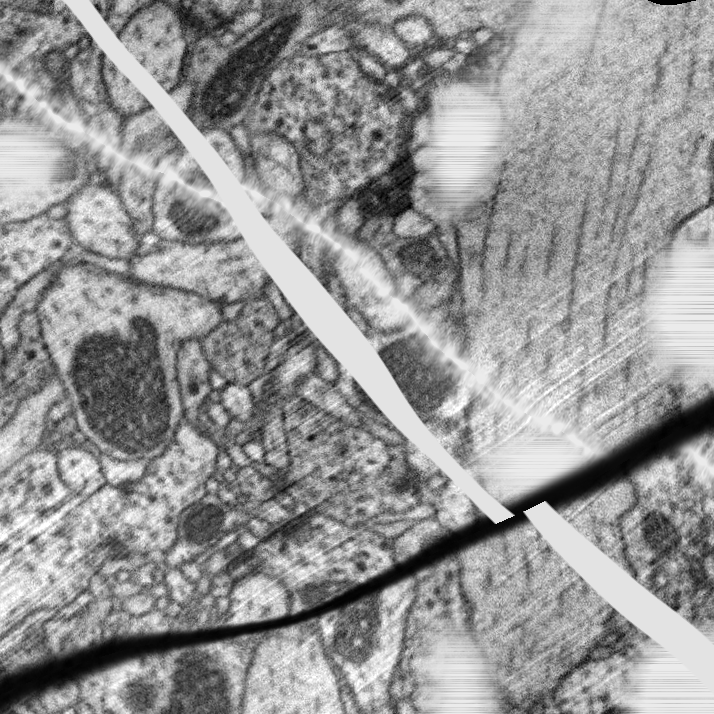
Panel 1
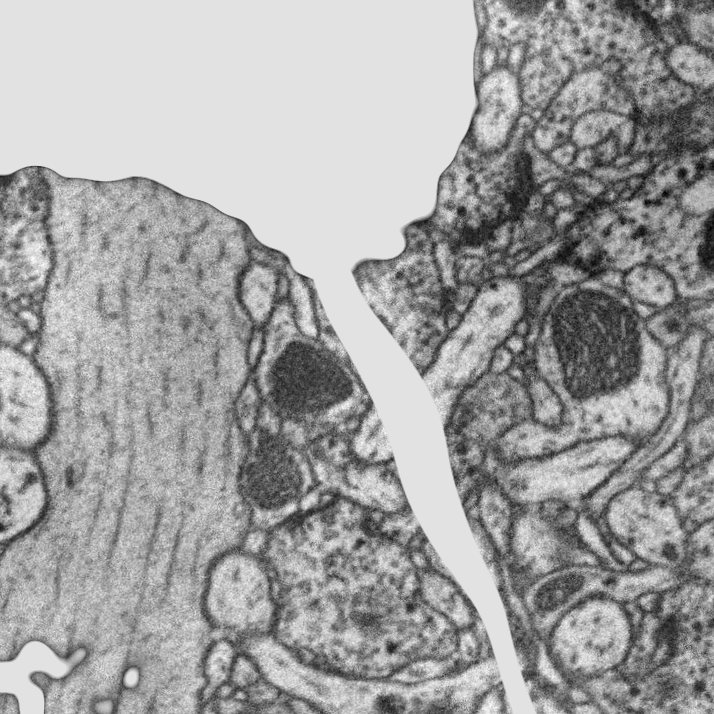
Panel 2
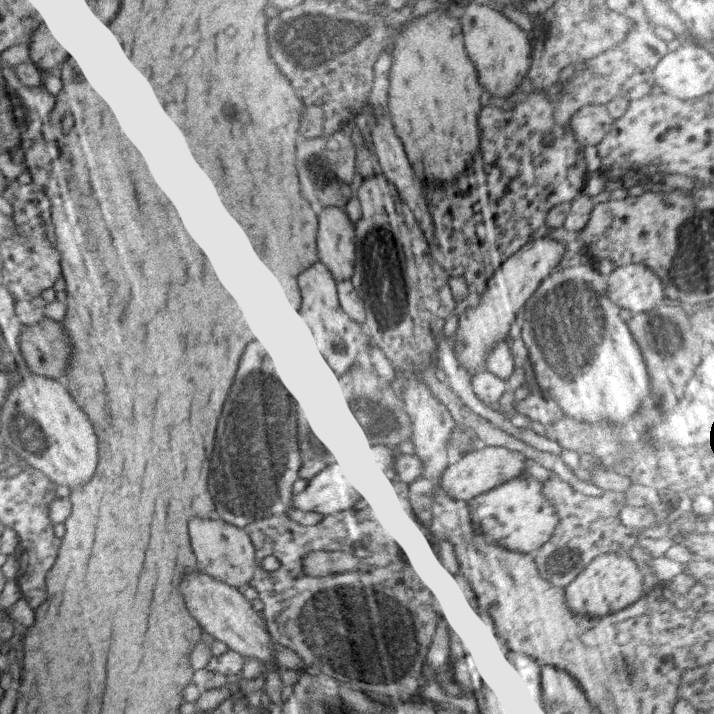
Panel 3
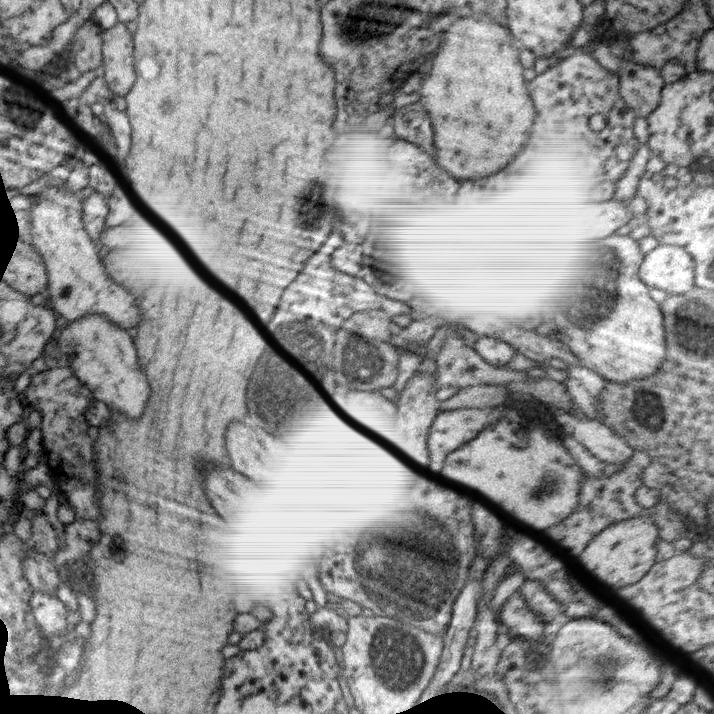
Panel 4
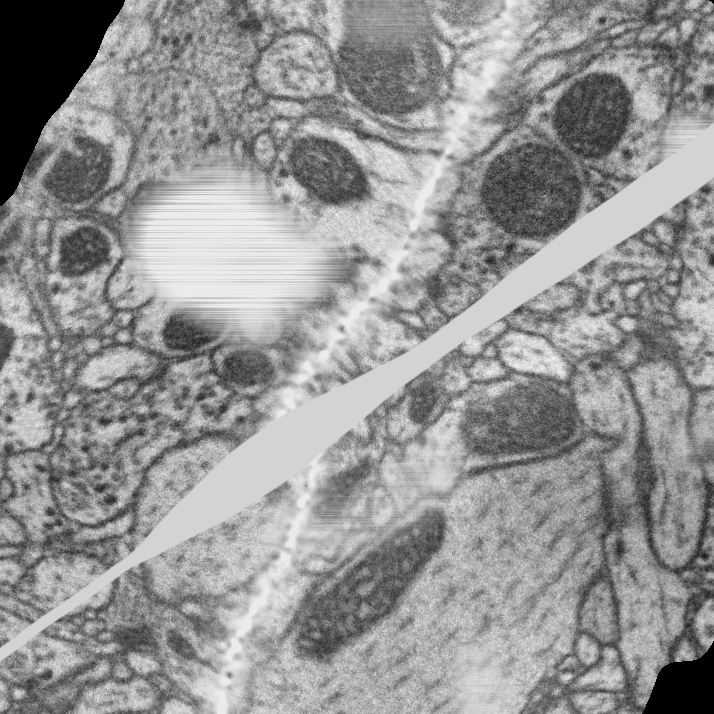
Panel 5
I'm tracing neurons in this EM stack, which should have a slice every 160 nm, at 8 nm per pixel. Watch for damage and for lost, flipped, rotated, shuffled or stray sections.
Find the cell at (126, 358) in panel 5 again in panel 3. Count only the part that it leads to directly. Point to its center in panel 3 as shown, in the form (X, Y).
(478, 329)

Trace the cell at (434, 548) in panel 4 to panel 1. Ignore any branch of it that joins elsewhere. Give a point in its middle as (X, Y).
(368, 161)

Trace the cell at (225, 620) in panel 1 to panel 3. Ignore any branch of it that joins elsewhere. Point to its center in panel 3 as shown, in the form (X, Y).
(501, 51)

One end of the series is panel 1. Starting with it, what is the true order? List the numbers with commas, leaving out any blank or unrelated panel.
1, 2, 3, 4, 5

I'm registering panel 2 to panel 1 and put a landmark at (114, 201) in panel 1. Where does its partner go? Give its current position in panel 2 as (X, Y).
(616, 538)

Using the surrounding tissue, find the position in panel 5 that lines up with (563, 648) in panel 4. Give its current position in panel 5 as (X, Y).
(468, 36)

